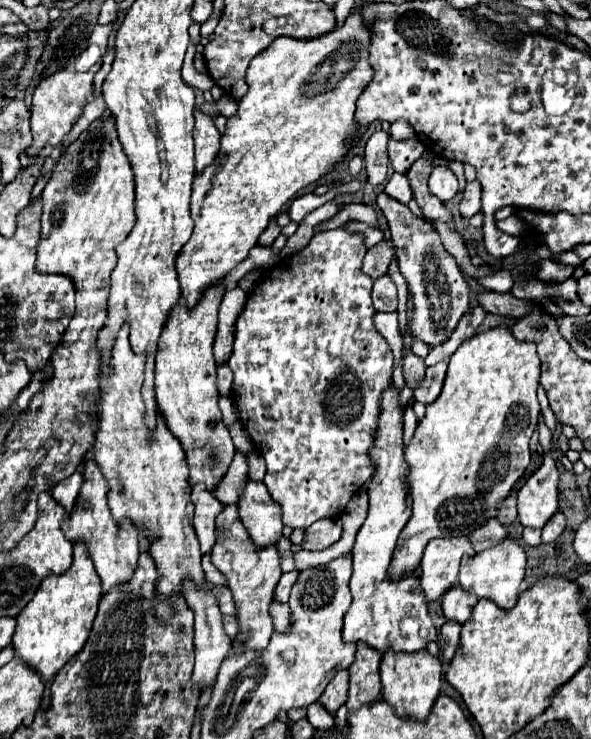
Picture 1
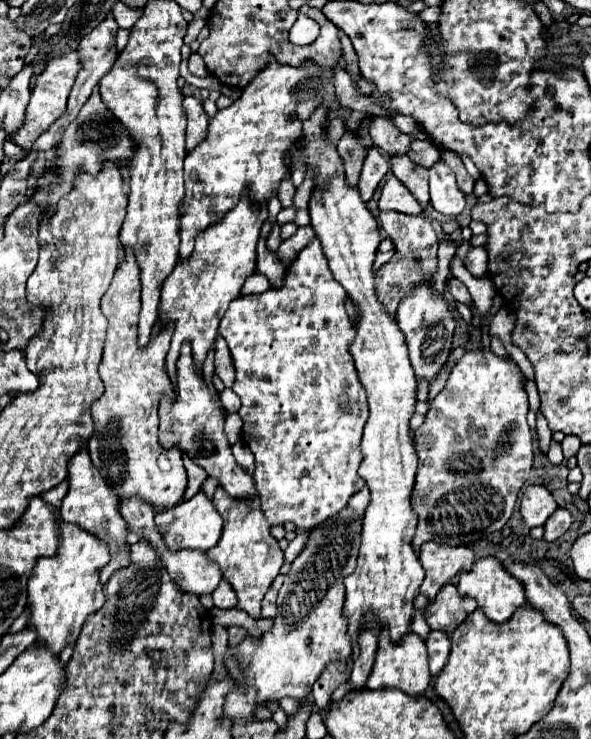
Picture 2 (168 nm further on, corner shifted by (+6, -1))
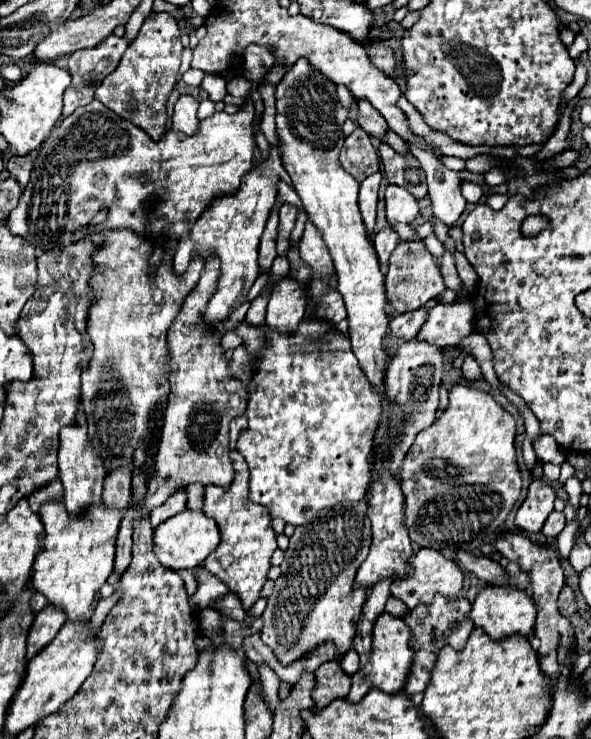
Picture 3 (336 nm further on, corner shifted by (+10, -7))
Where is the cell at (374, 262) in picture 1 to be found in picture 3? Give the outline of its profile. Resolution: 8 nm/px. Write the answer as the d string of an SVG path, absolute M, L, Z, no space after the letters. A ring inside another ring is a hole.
M386 225L384 229L380 229L376 235L374 235L374 247L376 247L376 253L378 253L378 261L382 265L382 269L388 267L388 259L392 255L392 251L396 249L400 237L398 233L392 229L392 225Z

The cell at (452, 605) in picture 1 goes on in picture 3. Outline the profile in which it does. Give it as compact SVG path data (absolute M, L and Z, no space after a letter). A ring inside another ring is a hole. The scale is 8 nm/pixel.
M436 595L434 601L430 605L418 605L416 609L408 611L402 619L404 623L410 627L412 631L412 639L410 639L410 647L414 651L426 649L436 653L438 649L442 649L444 645L454 647L456 651L460 651L468 639L468 635L472 633L474 625L470 623L470 601L466 597L452 597L446 599L442 595Z

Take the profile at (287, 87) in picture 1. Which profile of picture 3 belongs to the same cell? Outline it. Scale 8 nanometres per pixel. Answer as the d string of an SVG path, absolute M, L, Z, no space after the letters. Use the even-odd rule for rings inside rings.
M98 99L90 101L86 107L78 107L70 117L62 119L60 125L50 133L46 145L38 151L28 185L22 191L18 207L8 215L6 223L12 235L24 237L40 257L46 251L52 251L58 243L68 245L82 239L86 233L126 227L136 233L146 231L148 235L162 237L168 233L170 239L180 239L190 231L194 221L202 215L212 199L218 195L230 195L238 189L240 179L254 165L254 103L248 101L238 113L214 113L212 117L200 121L194 135L184 135L180 131L168 129L160 141L152 141L146 131L134 123L118 117L114 111L106 109ZM102 209L108 209L108 217L102 223L94 223L94 215Z

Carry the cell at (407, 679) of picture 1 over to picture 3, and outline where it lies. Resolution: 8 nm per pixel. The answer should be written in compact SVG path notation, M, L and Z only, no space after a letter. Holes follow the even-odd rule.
M382 613L376 623L374 623L374 633L372 633L372 653L370 653L370 663L364 665L356 675L352 675L352 689L348 693L348 701L358 701L362 699L372 687L384 691L384 693L400 693L404 689L410 663L414 657L414 651L410 651L410 629L400 617L394 617L390 613Z

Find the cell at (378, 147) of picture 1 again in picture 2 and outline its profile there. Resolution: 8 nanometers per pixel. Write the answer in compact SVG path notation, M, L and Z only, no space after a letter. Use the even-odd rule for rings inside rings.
M372 145L372 147L368 149L366 159L364 159L362 173L360 173L360 183L358 183L362 201L368 201L368 199L374 195L378 183L384 179L386 173L388 173L388 161L386 161L384 155Z

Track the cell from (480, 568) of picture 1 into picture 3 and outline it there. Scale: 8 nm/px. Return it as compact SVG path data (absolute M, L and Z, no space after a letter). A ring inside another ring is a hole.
M484 587L484 589L480 589L476 601L472 603L472 611L470 611L470 619L472 619L474 627L480 627L494 641L506 639L510 635L528 637L534 631L536 615L538 615L538 607L536 607L534 599L526 591L520 591L516 587Z

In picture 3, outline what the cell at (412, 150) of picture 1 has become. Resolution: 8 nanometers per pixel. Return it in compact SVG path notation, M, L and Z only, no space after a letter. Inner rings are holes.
M360 99L358 101L358 125L368 135L372 135L376 139L382 139L384 137L384 131L388 129L386 119L374 107L370 107L370 103L366 99Z

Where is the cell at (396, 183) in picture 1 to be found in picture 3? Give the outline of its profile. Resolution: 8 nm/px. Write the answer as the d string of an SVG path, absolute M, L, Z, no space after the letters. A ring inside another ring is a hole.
M388 185L386 189L386 217L390 225L412 223L418 217L418 201L398 185Z

